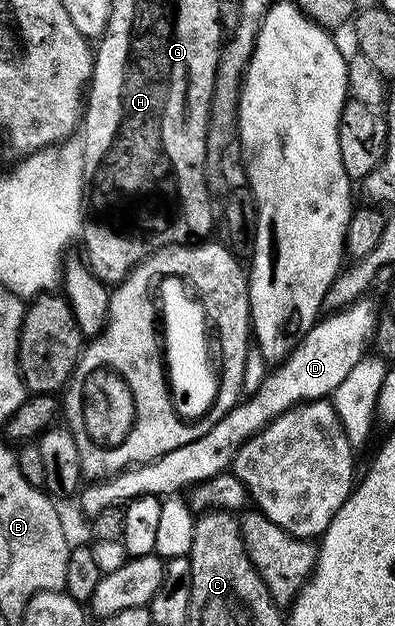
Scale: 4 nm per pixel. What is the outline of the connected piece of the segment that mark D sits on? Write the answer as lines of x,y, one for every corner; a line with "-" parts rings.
368,300
353,301
342,309
321,316
286,360
267,374
257,393
237,403
225,417
214,423
214,427
210,427
210,431
198,439
162,455
156,461
123,469
107,479
96,479
85,484
78,493
85,518
94,518
98,511
111,505
127,503
133,497
176,495
202,481
208,481
225,472
236,458
237,451
255,433
261,433
271,421
278,419
278,415
296,405
303,405
305,401
319,401
335,393
342,379
346,379
346,375
350,375
350,371
354,371
356,364
369,352
368,344
373,344
378,314
375,303

